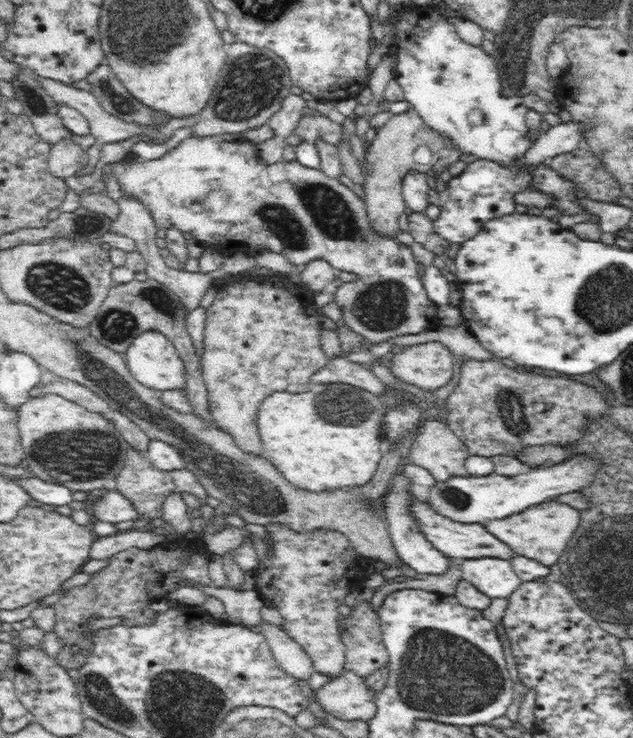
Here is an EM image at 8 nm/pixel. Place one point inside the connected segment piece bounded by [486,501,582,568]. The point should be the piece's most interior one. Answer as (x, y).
(542, 533)

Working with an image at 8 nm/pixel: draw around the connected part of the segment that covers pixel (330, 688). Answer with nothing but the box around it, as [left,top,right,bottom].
[317,671,378,721]

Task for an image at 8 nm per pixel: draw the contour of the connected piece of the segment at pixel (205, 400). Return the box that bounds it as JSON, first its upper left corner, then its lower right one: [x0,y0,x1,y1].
[88,277,219,428]

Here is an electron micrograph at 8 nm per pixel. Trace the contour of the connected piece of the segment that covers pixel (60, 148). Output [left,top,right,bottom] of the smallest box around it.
[50,141,87,181]

